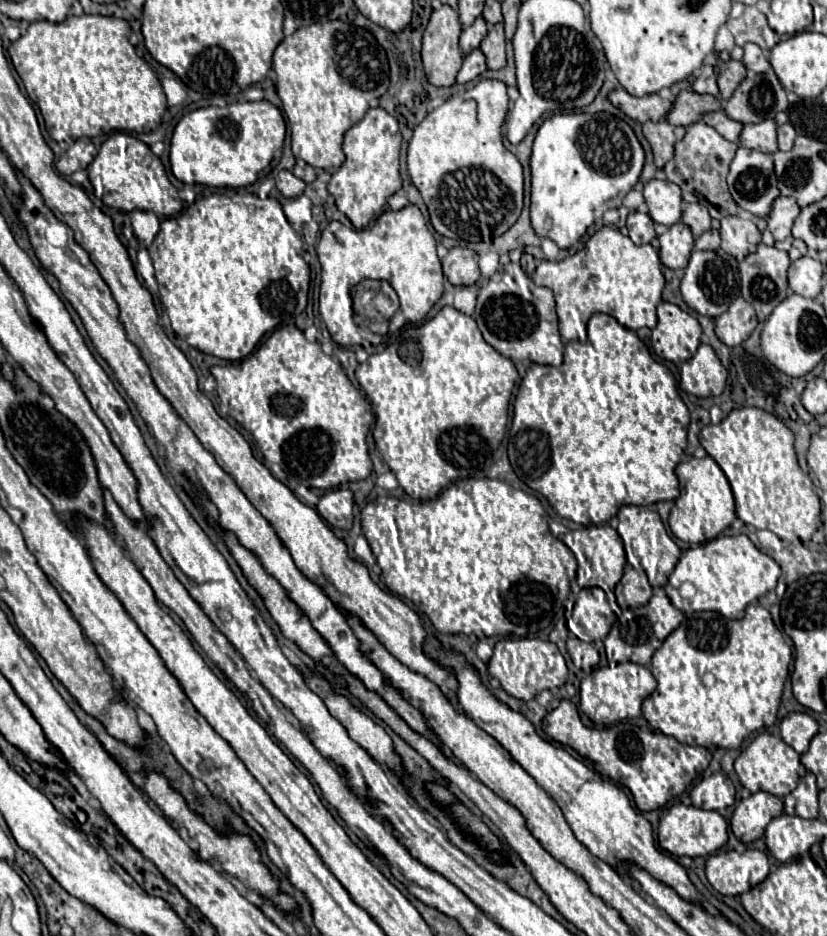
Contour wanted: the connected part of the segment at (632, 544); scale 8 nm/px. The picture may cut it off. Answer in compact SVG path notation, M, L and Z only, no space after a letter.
M628 505L628 507L620 507L617 518L619 523L616 530L622 537L627 563L636 569L642 567L652 587L662 587L680 559L680 549L668 537L660 515L656 511L650 511L648 507Z

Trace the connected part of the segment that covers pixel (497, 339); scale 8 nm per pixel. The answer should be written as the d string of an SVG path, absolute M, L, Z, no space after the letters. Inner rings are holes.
M508 263L486 285L480 287L474 319L496 351L510 359L532 359L540 365L562 363L562 339L558 333L558 317L554 295L546 287L536 287L534 281L516 263Z

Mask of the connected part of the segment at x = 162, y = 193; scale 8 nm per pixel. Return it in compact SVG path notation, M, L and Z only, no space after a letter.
M114 133L108 137L96 159L88 165L88 177L94 187L94 195L108 207L130 213L130 211L152 211L158 217L174 217L182 209L178 189L168 181L164 167L158 157L150 153L150 147L128 133Z

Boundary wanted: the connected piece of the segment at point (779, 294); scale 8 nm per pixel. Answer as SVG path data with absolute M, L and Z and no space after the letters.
M760 243L756 247L754 253L750 253L742 263L740 263L740 291L742 297L756 309L756 315L760 321L764 321L772 309L782 303L788 297L788 279L786 279L786 271L788 271L790 259L786 251L778 251L774 247L768 247L764 243Z

